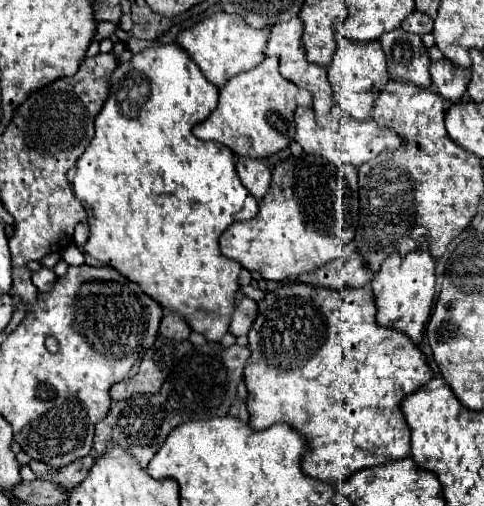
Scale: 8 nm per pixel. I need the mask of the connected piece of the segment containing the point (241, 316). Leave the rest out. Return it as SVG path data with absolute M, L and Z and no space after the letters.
M242 299L236 305L236 311L232 315L232 323L230 323L230 333L232 335L248 335L248 331L252 329L252 323L258 315L258 303L252 299Z

